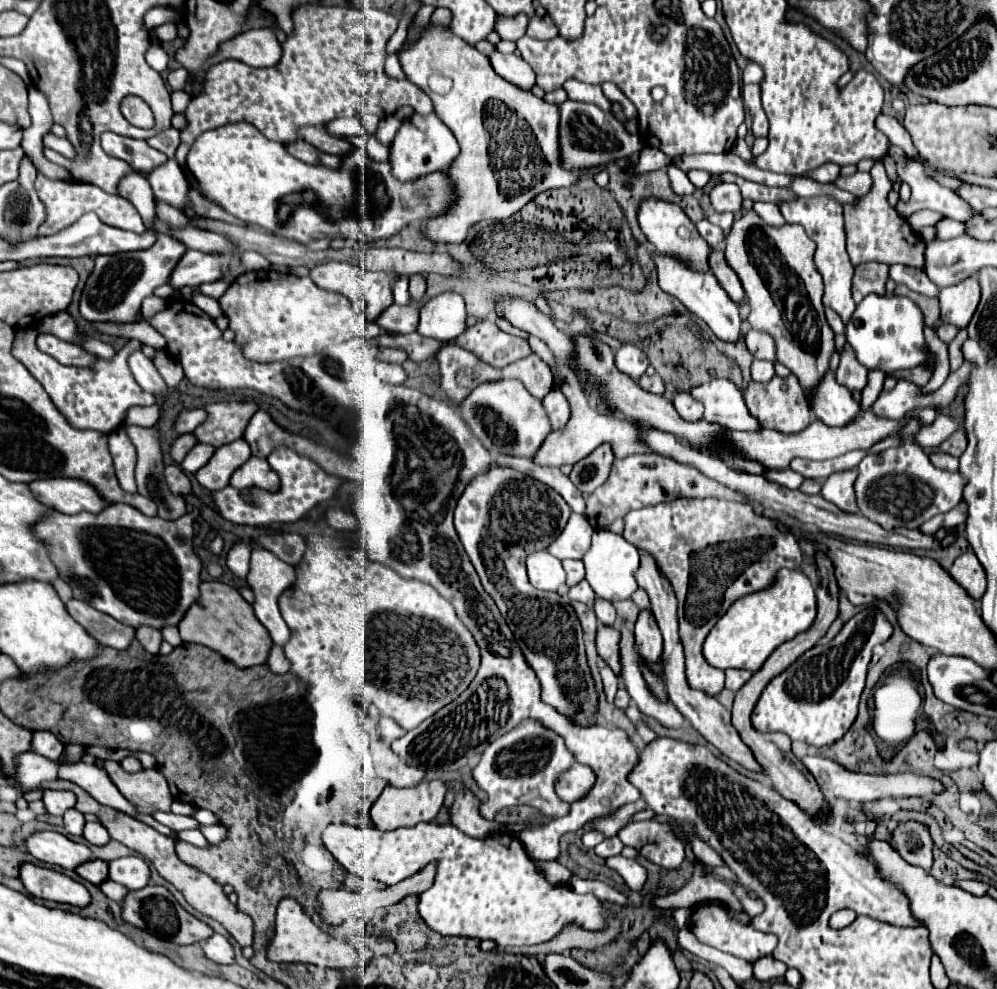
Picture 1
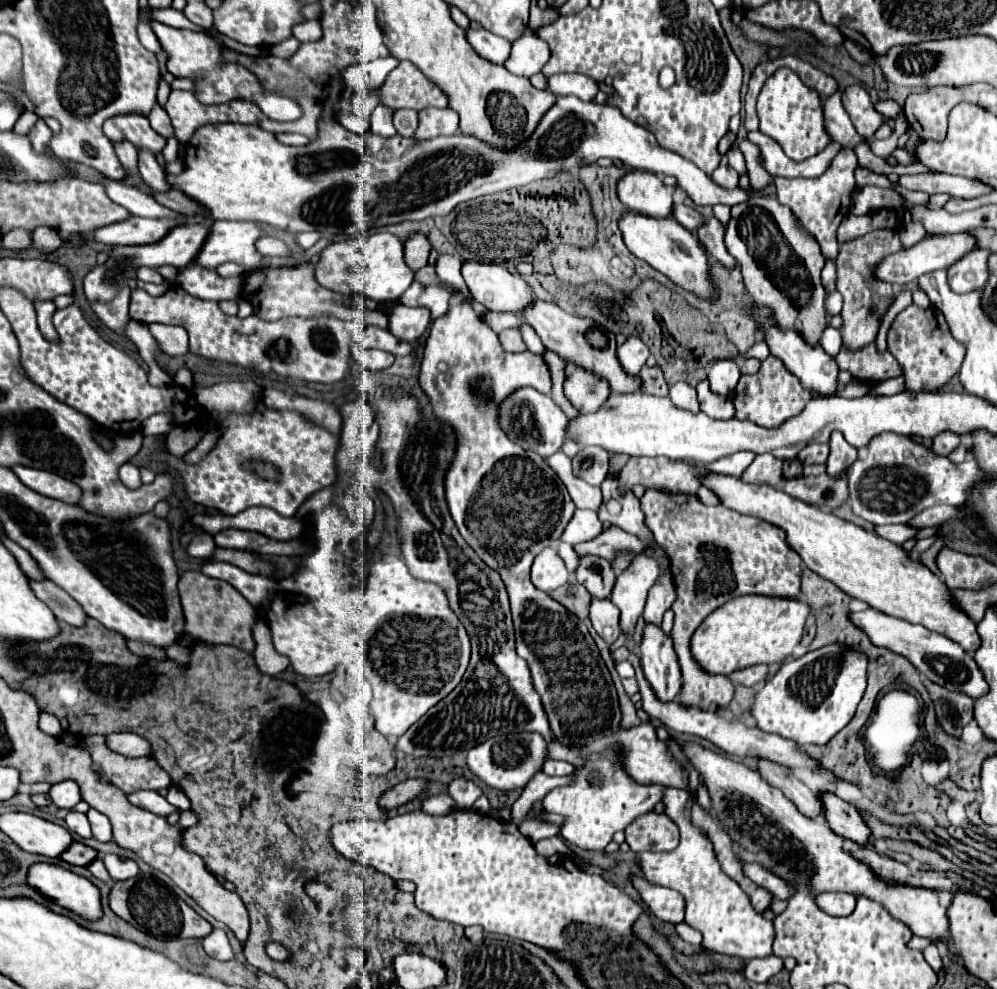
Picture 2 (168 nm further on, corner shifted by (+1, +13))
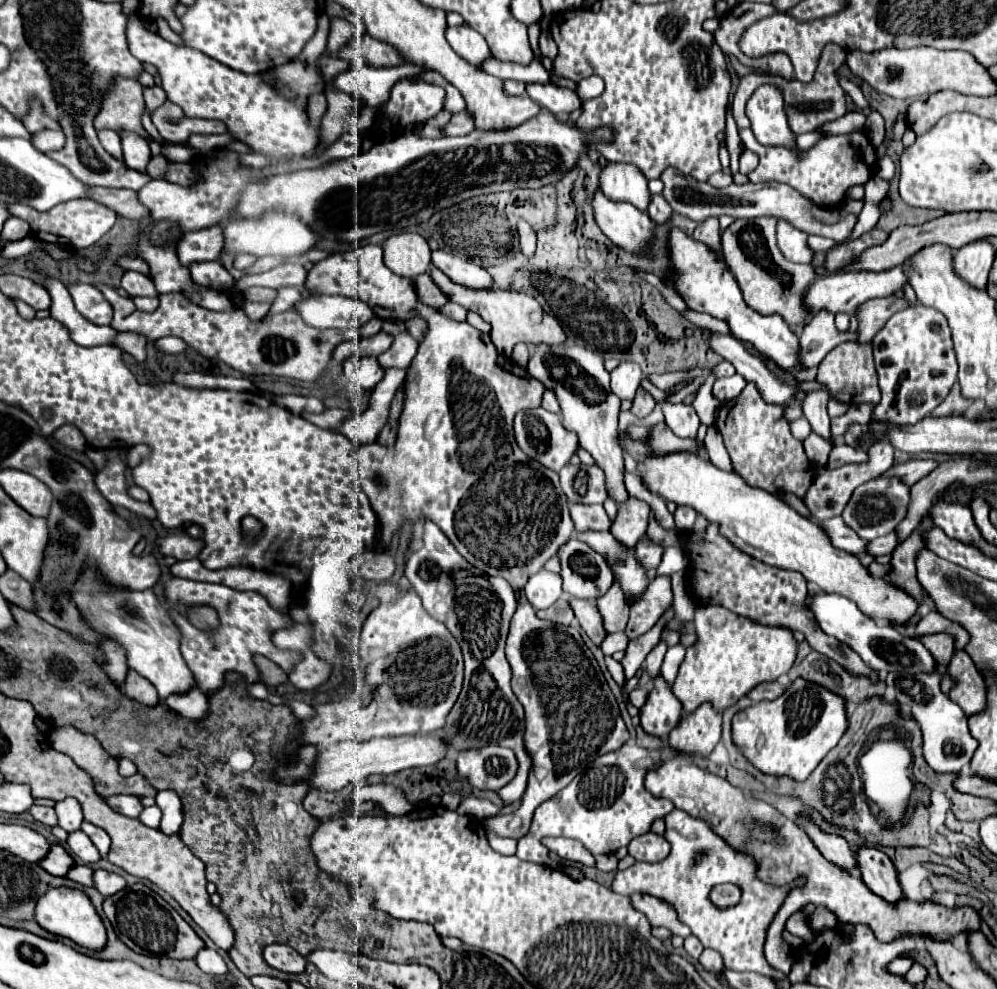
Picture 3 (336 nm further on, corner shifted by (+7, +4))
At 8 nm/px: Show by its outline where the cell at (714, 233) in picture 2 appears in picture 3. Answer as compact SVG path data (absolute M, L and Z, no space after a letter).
M707 219L695 227L693 237L705 245L709 245L713 251L719 251L721 247L721 231L719 231L719 219Z

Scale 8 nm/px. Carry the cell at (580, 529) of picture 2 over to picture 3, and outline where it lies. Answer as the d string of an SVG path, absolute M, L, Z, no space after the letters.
M587 531L585 535L577 533L577 539L585 539L599 555L607 559L613 577L617 577L625 593L625 599L637 603L643 597L649 585L649 577L647 577L647 569L637 561L637 555L629 553L627 547L619 543L609 531L601 531L601 533Z

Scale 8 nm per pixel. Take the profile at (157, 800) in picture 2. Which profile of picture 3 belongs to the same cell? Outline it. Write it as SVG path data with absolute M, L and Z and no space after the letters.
M111 795L111 797L105 799L105 803L113 811L117 811L121 815L127 815L127 817L137 817L143 811L139 799L133 797L133 795Z

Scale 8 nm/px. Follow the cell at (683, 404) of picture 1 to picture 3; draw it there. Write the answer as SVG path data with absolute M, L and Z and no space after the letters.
M663 403L663 413L665 413L665 423L669 425L669 429L677 437L693 439L697 435L697 429L699 429L701 421L699 421L699 417L697 417L697 413L691 405Z

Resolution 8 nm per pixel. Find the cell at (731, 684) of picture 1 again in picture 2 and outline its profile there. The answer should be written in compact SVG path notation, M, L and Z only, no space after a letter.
M757 664L757 666L743 668L743 670L735 670L735 674L731 674L729 680L735 684L743 684L743 686L757 686L769 678L769 672L771 672L769 666Z

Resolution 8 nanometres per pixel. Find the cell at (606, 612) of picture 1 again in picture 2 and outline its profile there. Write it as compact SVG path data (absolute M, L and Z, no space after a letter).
M597 556L581 558L575 578L591 592L593 598L601 598L601 600L607 600L611 596L615 584L615 574L611 570L611 564Z

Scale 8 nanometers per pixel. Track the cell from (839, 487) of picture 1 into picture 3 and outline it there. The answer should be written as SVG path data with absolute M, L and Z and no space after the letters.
M823 389L817 391L807 391L801 407L803 415L809 421L811 429L819 433L825 439L831 439L831 429L829 429L829 415L827 415L827 403L829 403L829 393Z

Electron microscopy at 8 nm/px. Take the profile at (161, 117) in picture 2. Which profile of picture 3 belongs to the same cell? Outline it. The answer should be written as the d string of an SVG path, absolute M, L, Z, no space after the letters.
M143 87L143 99L145 99L145 105L149 111L153 111L155 107L159 107L163 101L167 101L165 97L165 91L161 87Z

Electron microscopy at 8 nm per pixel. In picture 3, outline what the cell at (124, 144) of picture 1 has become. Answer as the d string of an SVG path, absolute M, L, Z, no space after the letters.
M115 77L113 85L105 93L101 107L93 119L97 131L109 127L113 131L137 131L143 139L149 139L141 125L141 111L143 111L143 87L137 79L123 79Z

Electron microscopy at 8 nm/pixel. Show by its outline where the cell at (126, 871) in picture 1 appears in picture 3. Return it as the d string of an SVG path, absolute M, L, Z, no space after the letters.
M103 869L93 873L93 881L95 881L95 889L103 897L111 897L125 887L125 879L121 875L115 875L115 873L109 873L109 871L103 871Z

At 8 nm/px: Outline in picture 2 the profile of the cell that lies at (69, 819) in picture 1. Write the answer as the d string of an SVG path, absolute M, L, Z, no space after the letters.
M69 810L67 818L65 818L65 824L71 832L83 836L83 838L91 838L91 828L89 828L89 820L83 812L77 812L77 810Z

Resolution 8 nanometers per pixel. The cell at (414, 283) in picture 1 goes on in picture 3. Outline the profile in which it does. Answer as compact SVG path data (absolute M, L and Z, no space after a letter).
M419 233L391 235L381 243L385 265L401 277L417 277L431 265L431 249Z

